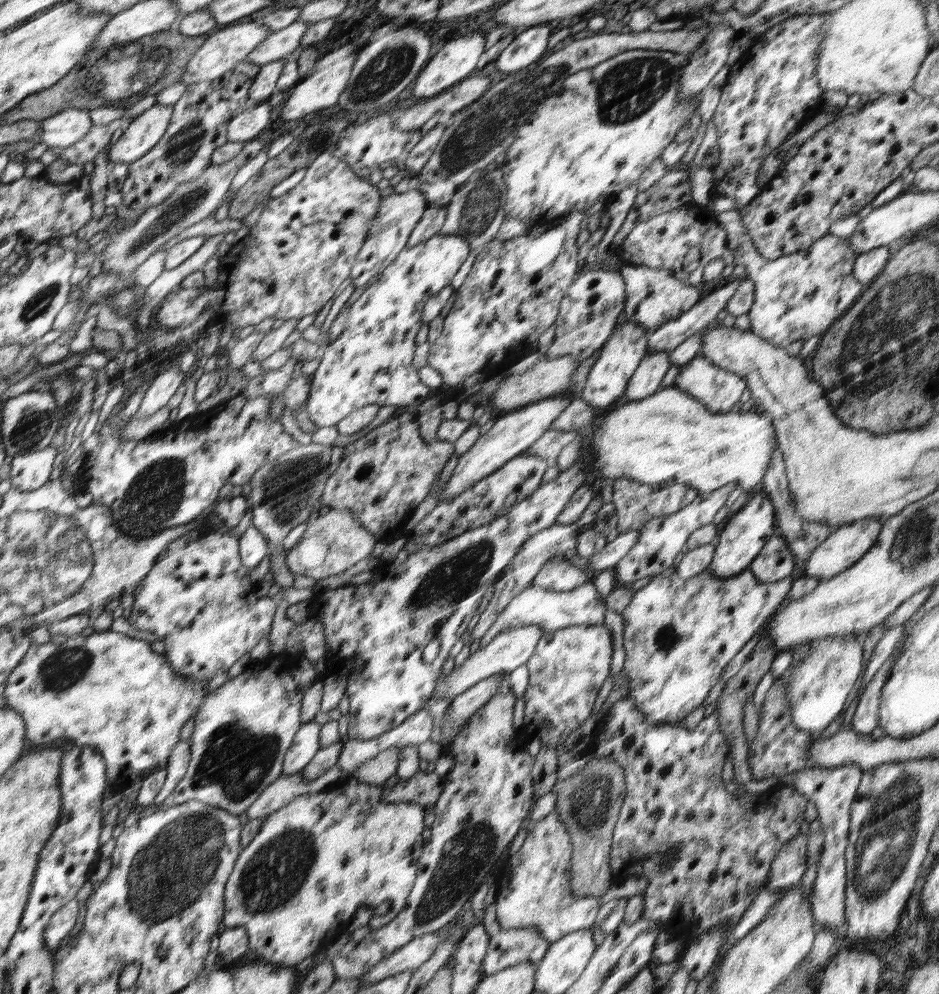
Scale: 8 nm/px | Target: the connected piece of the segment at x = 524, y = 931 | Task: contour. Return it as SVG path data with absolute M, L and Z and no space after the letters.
M494 903L485 908L482 928L490 939L483 962L486 976L521 962L530 961L537 964L551 945L548 940L539 935L535 926L501 928L497 923Z

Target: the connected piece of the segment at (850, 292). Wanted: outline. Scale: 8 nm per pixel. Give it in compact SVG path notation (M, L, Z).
M736 209L715 214L716 221L726 229L728 248L734 255L734 264L744 264L746 275L755 286L754 302L747 312L751 332L777 347L787 347L795 340L807 341L816 335L823 335L830 329L863 293L865 286L854 278L853 266L857 255L851 247L849 237L842 238L828 233L819 238L810 248L788 254L774 261L762 258L754 248L751 238L743 227L741 213Z

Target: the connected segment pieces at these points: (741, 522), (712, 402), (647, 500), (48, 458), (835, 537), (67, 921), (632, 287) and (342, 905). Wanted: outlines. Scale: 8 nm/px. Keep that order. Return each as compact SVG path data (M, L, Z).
M760 488L754 492L752 499L738 512L731 514L721 526L716 552L708 569L710 573L716 578L728 578L742 573L742 570L749 569L756 556L762 552L766 542L777 533L776 522L773 502L769 495Z
M701 354L681 366L673 385L701 402L712 414L730 412L747 389L745 378L714 365Z
M616 478L613 483L613 500L617 512L617 530L620 534L638 531L650 522L652 517L666 516L690 504L699 493L696 489L686 488L658 488L656 492L648 492L641 482L629 478Z
M49 445L42 450L32 450L13 456L9 458L9 480L20 490L36 490L48 482L50 472L62 454L62 449Z
M865 518L858 522L836 528L835 532L832 532L818 548L814 548L812 554L808 556L806 564L804 564L804 570L799 572L800 576L818 577L828 580L840 574L840 572L851 568L875 545L884 523L884 519Z
M74 898L72 901L67 902L62 909L54 913L49 924L47 924L43 939L45 940L46 948L52 954L58 950L62 939L69 936L69 932L72 930L79 917L78 908L80 908L80 904L78 903L78 899Z
M623 265L619 268L619 273L625 282L624 314L628 320L637 322L648 333L654 332L669 320L678 318L701 299L698 289L689 282L676 279L671 269Z
M358 779L347 780L342 787L334 787L334 792L322 790L317 793L301 794L293 798L292 802L288 802L283 808L265 817L265 821L257 830L252 842L241 850L241 854L237 858L237 865L234 866L232 876L229 877L225 894L225 921L223 922L228 929L245 926L249 933L249 952L254 954L256 963L270 962L279 964L280 967L294 967L304 958L318 952L320 946L324 946L324 942L330 936L335 936L338 926L344 922L349 922L350 916L354 912L358 912L360 908L376 908L376 906L386 904L386 902L390 904L390 908L386 909L385 913L380 916L374 915L370 919L367 926L371 930L382 928L402 910L410 894L412 884L414 884L414 878L416 878L416 862L418 862L420 852L423 852L425 845L424 839L422 839L424 808L418 804L410 803L386 804L386 802L381 801L383 791L384 787L382 786L364 784Z

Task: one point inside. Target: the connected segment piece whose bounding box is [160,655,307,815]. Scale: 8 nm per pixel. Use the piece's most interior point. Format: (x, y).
(244, 728)

